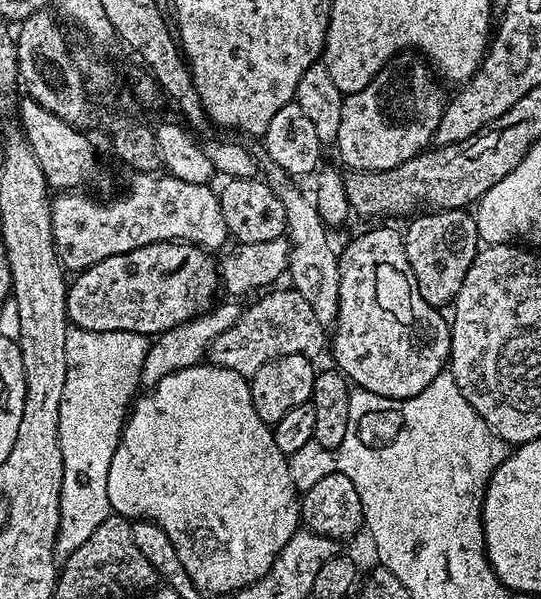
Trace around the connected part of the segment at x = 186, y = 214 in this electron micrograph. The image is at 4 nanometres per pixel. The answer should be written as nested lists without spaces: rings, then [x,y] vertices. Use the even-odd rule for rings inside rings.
[[[136,173],[131,177],[128,192],[109,203],[99,203],[79,190],[52,199],[52,232],[65,272],[85,271],[98,261],[106,261],[106,257],[130,253],[151,243],[193,243],[212,253],[215,247],[229,242],[219,194],[211,191],[209,184],[191,184],[167,173]]]

